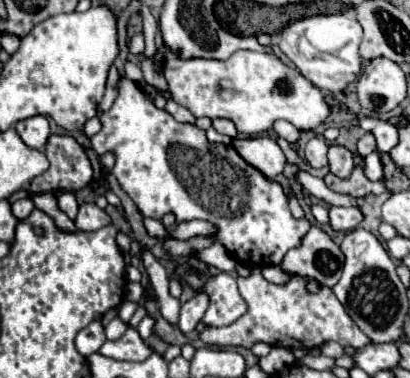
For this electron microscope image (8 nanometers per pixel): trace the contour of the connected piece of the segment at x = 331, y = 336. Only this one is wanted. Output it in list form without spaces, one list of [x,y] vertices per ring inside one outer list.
[[[259,267],[253,269],[247,279],[237,279],[239,293],[249,305],[247,313],[227,327],[205,327],[199,333],[199,339],[207,345],[247,349],[257,341],[269,343],[271,347],[289,347],[289,339],[295,339],[305,349],[319,347],[325,341],[337,341],[341,347],[369,345],[369,337],[353,323],[353,319],[349,319],[347,311],[341,307],[341,301],[329,287],[321,287],[319,293],[309,293],[305,283],[305,277],[293,275],[287,285],[273,285],[263,279]]]

